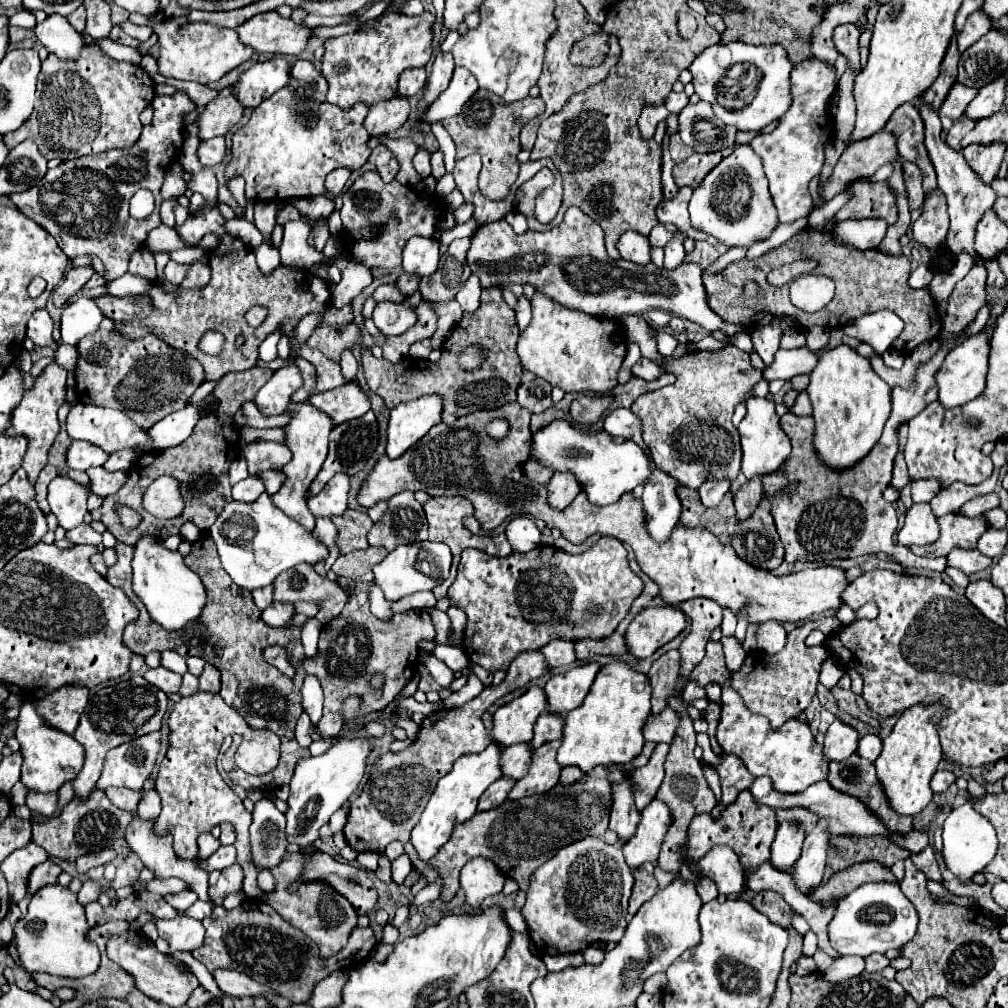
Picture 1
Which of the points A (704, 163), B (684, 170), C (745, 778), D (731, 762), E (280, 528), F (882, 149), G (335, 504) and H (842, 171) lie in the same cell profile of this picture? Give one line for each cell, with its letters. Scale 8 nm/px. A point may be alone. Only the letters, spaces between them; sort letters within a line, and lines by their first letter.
A B
C D
E
F H
G

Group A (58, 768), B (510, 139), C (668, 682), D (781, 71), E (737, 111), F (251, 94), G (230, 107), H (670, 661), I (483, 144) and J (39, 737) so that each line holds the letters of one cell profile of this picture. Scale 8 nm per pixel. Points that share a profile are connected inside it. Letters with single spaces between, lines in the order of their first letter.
A J
B I
C H
D E
F
G

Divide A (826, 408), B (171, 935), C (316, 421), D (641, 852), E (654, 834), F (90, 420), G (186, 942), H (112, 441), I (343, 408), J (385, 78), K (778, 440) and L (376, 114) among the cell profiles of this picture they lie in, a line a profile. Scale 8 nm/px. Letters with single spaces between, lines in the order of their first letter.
A
B G
C
D E
F H
I
J
K
L

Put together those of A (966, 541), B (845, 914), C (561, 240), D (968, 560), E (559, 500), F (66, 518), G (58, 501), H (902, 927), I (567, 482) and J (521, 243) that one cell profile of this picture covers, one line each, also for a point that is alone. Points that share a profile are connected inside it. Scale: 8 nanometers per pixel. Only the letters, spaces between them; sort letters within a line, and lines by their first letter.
A
B H
C J
D
E I
F G

